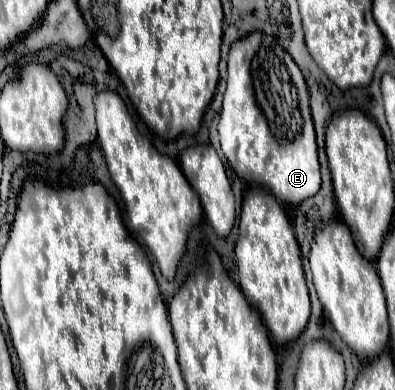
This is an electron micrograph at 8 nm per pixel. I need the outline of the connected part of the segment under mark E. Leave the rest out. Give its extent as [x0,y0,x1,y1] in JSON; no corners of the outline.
[217,33,321,205]

